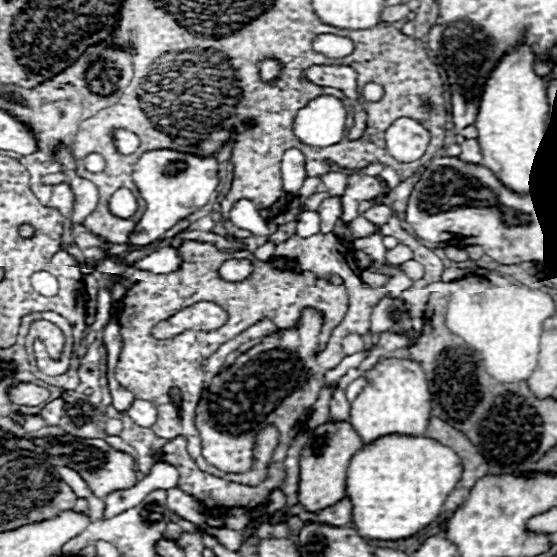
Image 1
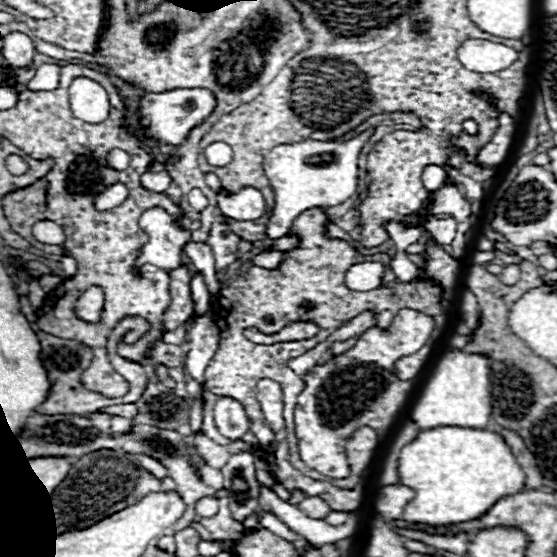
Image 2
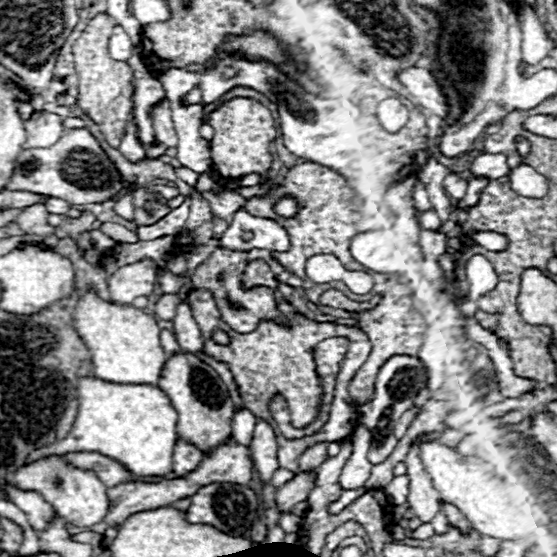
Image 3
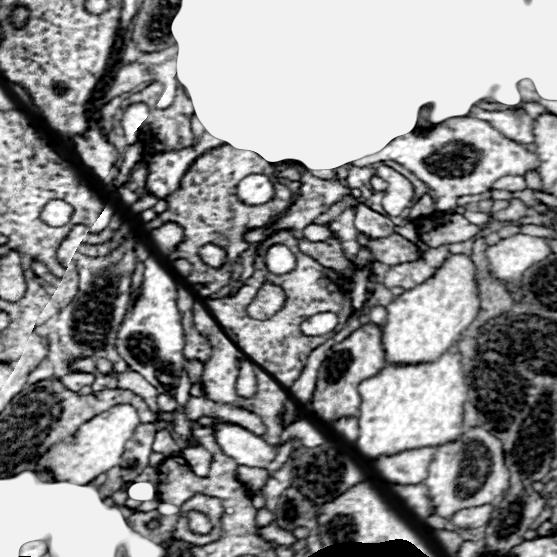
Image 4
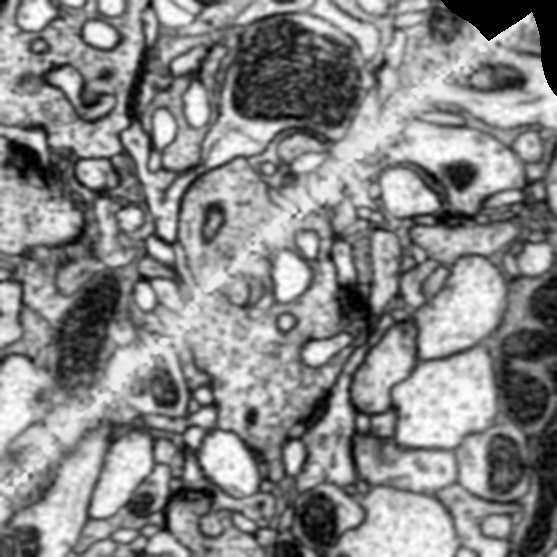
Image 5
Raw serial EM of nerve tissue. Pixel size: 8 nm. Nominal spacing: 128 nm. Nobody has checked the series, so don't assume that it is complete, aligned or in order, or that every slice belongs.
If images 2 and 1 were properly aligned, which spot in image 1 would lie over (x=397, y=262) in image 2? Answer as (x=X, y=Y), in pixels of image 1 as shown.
(x=263, y=254)

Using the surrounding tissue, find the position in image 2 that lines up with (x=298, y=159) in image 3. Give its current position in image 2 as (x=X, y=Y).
(x=342, y=200)

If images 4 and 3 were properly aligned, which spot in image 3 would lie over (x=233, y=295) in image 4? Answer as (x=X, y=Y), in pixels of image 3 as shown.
(x=306, y=311)

